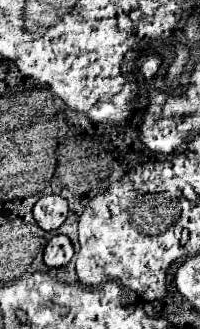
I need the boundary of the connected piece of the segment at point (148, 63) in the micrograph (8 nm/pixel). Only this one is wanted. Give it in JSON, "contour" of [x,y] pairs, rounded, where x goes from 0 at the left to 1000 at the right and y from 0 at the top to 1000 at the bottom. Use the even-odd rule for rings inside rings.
{"contour":[[[745,164],[745,170],[715,170],[715,176],[695,182],[705,219],[715,219],[715,231],[725,231],[735,243],[755,243],[755,237],[775,231],[775,219],[795,213],[795,195],[805,195],[805,182],[795,182],[785,170],[765,170],[765,164]]]}

